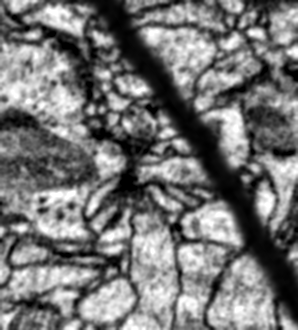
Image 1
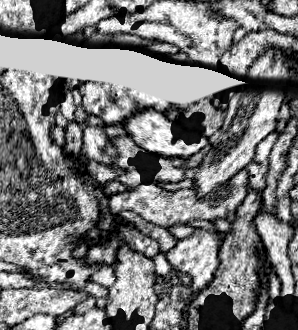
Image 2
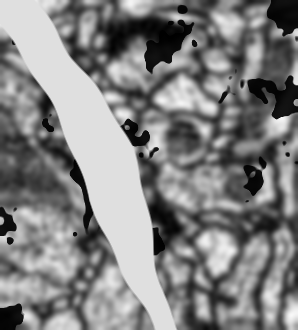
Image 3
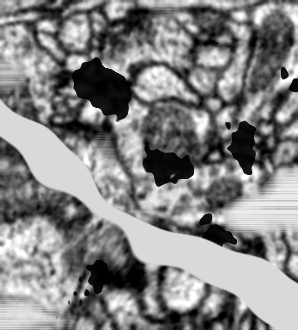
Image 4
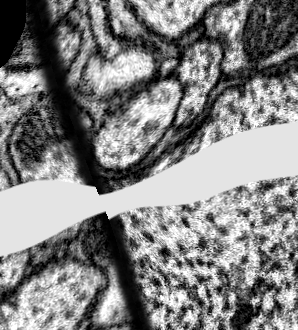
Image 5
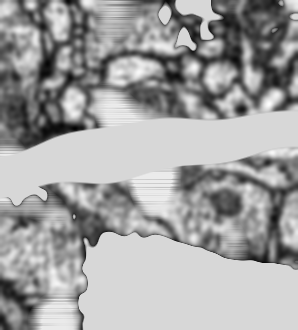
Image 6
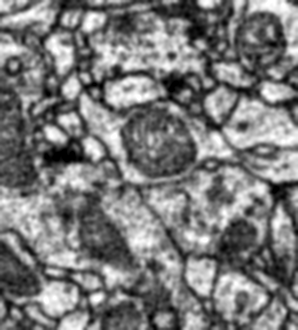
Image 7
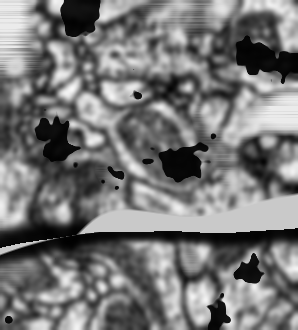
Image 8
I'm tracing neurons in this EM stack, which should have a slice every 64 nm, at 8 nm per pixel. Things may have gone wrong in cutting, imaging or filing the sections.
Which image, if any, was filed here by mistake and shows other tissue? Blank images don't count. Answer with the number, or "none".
5

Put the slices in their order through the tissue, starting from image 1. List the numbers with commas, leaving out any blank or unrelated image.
1, 2, 3, 4, 6, 7, 8

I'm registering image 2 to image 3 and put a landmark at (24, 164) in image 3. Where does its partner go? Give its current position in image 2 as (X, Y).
(35, 189)

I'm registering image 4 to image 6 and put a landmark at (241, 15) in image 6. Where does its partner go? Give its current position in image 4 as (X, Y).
(252, 18)

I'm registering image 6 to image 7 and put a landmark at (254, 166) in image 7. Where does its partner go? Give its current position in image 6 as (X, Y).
(258, 176)

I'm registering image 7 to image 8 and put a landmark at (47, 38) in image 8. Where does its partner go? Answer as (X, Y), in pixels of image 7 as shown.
(43, 33)

